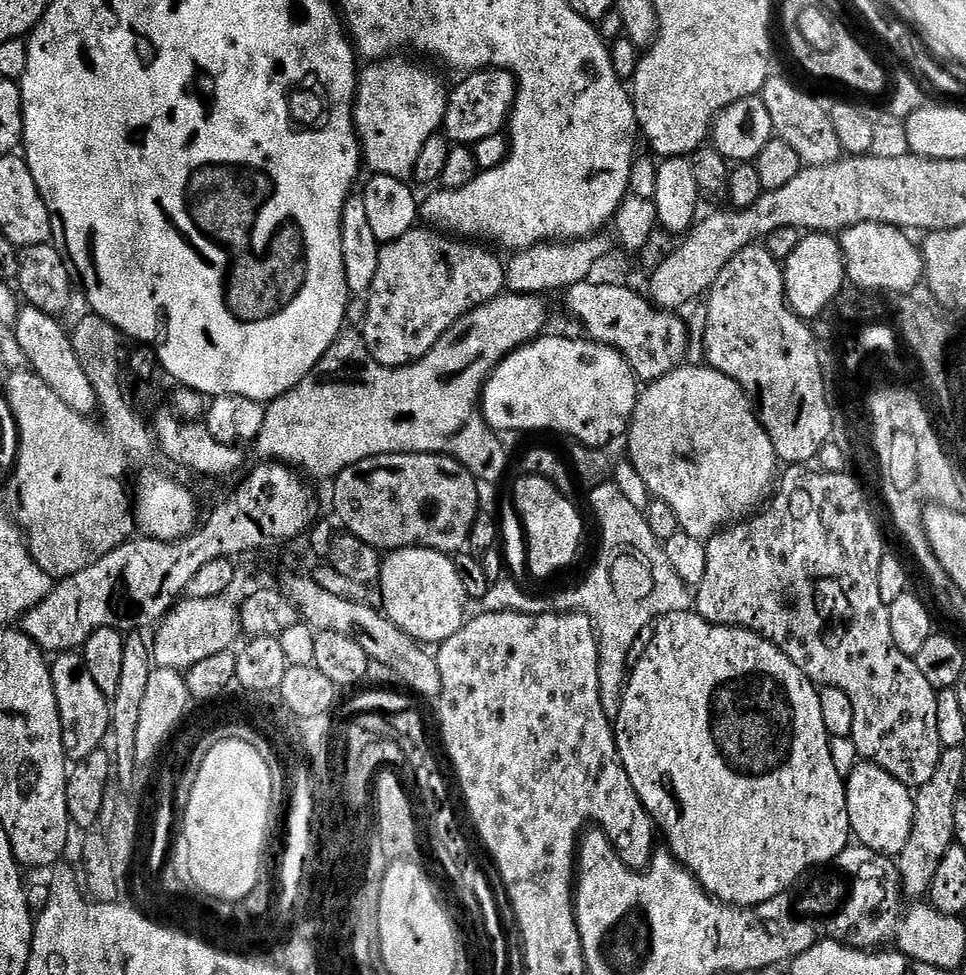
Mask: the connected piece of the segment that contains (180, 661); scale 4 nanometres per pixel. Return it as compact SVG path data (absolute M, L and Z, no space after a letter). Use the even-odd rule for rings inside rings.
M229 595L210 598L181 599L164 616L159 625L162 633L154 640L154 664L160 668L187 672L196 664L220 653L233 651L234 644L243 637L241 607Z

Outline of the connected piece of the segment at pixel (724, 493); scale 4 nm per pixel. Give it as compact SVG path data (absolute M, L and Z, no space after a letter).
M688 367L674 369L662 379L651 381L641 391L626 441L632 451L630 460L645 480L651 495L657 500L665 500L672 507L683 531L707 541L721 529L743 521L765 503L778 480L778 457L753 401L743 388L715 368Z

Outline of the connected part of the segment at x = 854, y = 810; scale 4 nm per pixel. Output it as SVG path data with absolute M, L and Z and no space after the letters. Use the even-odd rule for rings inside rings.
M860 762L860 765L858 765L852 773L847 773L846 787L848 789L848 817L851 820L853 837L855 837L857 841L860 839L861 842L864 843L861 845L863 845L863 847L869 852L875 852L884 858L899 857L901 853L903 853L904 847L906 847L910 842L912 834L915 832L917 827L916 797L914 795L913 789L909 788L908 785L904 784L900 780L893 778L890 773L888 773L886 770L882 770L878 767L878 765L867 762Z

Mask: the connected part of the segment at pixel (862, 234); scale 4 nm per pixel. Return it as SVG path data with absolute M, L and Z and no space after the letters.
M859 224L843 229L842 247L846 257L846 272L851 283L867 290L895 293L911 293L921 287L926 276L921 249L912 245L907 231L889 224Z

